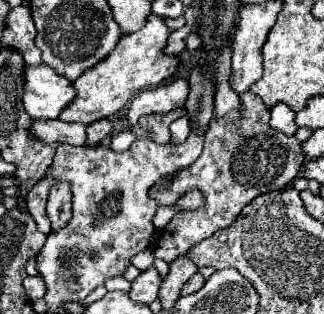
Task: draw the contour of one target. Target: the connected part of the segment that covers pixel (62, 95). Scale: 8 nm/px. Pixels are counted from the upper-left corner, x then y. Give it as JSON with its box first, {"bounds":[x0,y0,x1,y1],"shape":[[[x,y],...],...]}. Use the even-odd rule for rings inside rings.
{"bounds":[22,65,76,119],"shape":[[[24,65],[24,95],[22,103],[34,119],[58,119],[60,111],[74,99],[76,89],[66,77],[54,73],[52,67]]]}

